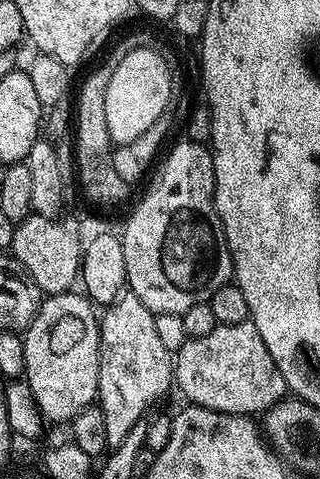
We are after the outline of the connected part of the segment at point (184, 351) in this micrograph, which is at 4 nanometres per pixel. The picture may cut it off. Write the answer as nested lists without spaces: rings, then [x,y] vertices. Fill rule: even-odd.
[[[251,321],[238,325],[222,325],[217,323],[206,337],[188,338],[180,351],[174,355],[174,383],[185,395],[189,404],[214,409],[218,413],[263,416],[280,399],[285,398],[286,388],[282,373],[274,365],[274,357],[270,357],[270,349],[266,349],[266,341],[262,341],[262,333],[254,329]]]

